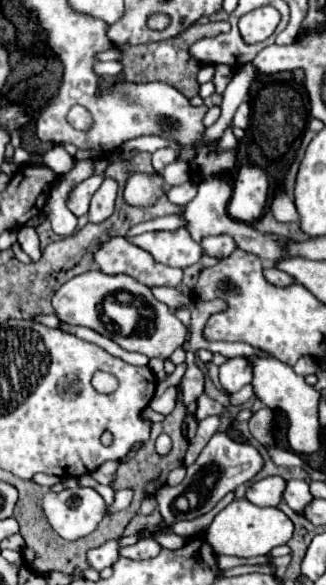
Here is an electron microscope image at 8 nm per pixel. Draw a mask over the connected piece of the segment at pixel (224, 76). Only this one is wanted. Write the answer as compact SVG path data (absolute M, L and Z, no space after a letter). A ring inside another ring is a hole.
M217 65L215 67L215 79L213 79L213 85L215 85L215 93L221 95L227 87L227 83L231 81L231 69L227 65Z

